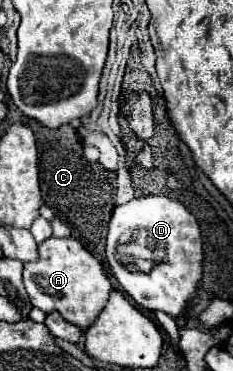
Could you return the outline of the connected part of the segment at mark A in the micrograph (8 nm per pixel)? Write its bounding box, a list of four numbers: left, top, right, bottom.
[24,237,112,331]

